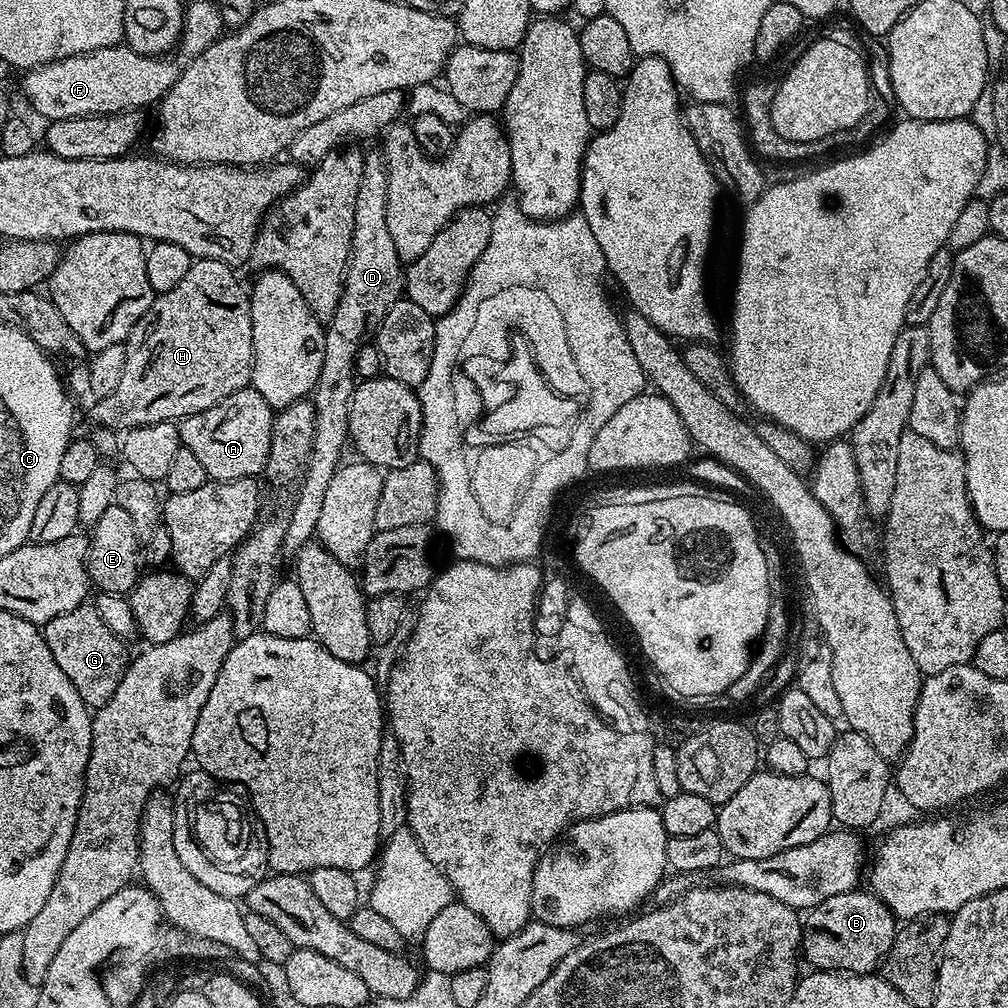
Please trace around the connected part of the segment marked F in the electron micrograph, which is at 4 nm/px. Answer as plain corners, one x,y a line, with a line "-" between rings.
115,44
109,48
102,50
94,50
93,52
83,52
81,56
67,56
61,60
55,60
49,64
43,64
37,68
27,69
23,73
24,76
24,96
28,99
28,104
40,116
45,116
45,121
51,122
53,120
75,120
77,116
108,116
112,112
127,112
129,110
142,110
146,108
146,104
155,105
165,94
170,90
170,86
174,86
176,79
180,77
180,69
182,67
181,61
168,60
167,55
163,56
143,56
138,54
133,48

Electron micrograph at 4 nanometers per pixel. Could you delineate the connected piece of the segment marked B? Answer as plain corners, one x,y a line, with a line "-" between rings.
853,890
834,894
818,906
807,909
802,920
802,956
820,970
835,970
841,974
872,974
877,971
876,963
883,961
898,931
897,917
870,890

